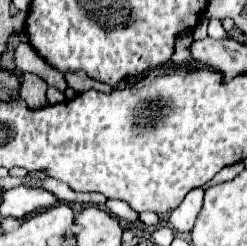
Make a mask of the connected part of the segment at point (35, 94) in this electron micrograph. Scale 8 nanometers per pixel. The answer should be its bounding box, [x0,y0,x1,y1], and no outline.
[17,74,47,108]

